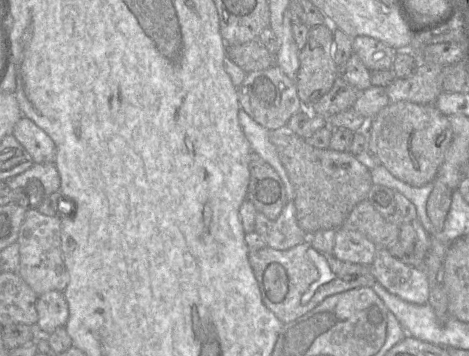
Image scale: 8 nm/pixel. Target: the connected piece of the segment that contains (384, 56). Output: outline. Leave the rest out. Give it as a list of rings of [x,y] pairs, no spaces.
[[[358,36],[352,40],[353,53],[370,71],[390,70],[396,55],[396,50],[375,38]]]

